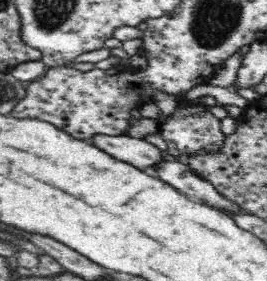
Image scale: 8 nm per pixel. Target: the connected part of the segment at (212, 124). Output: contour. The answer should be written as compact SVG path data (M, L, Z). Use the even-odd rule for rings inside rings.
M181 97L169 116L159 116L159 132L157 134L167 144L165 153L175 158L203 153L222 154L222 146L227 135L221 130L221 119L215 117L209 109L210 107L203 106L197 100L190 101L186 97Z

